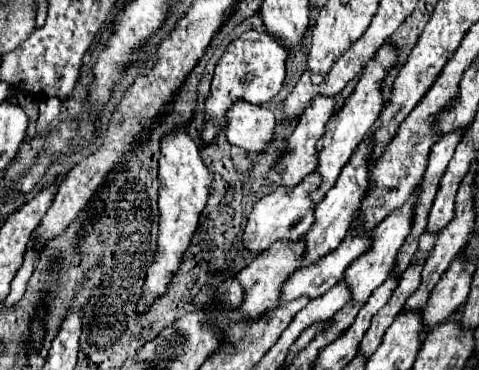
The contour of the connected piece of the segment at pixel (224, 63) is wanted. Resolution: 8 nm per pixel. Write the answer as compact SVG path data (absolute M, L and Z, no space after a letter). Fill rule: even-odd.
M249 30L241 38L237 38L223 54L215 68L213 84L211 84L211 94L205 100L205 124L201 132L201 140L205 144L213 144L217 134L225 130L227 126L227 110L237 102L249 102L249 104L265 104L271 98L275 98L283 86L285 78L285 60L287 60L287 50L273 40L265 32Z

